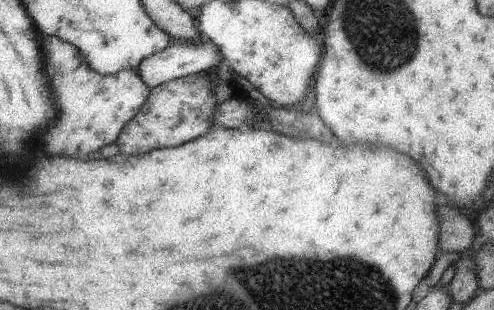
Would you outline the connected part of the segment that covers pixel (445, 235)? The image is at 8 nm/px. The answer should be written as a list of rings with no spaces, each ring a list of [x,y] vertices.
[[[449,204],[437,206],[438,241],[437,252],[460,253],[471,246],[473,226],[457,208]]]

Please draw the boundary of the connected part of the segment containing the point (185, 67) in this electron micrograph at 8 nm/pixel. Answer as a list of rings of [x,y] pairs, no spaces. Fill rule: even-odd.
[[[173,40],[160,51],[143,58],[143,60],[137,64],[135,71],[140,76],[143,84],[153,89],[156,86],[188,74],[201,71],[219,73],[217,66],[221,64],[221,60],[223,60],[222,54],[219,52],[218,47],[211,41],[203,40],[203,42],[201,42],[201,40],[197,40],[195,43],[179,43]]]

